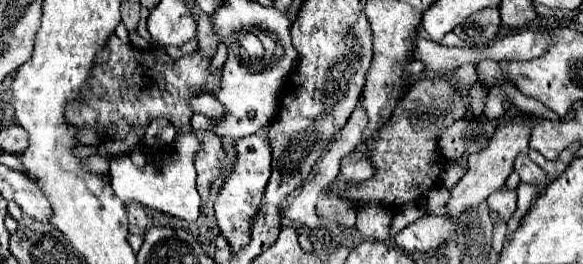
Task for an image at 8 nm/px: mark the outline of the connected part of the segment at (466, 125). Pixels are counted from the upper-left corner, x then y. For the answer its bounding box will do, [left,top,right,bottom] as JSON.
[440,117,496,159]

